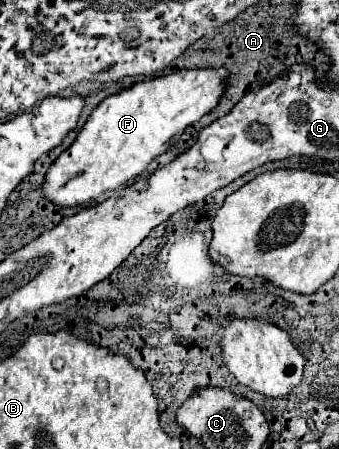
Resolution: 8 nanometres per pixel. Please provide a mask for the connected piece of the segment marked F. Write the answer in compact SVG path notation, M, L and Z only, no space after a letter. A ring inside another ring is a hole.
M205 68L205 70L177 70L163 78L153 78L147 82L137 82L119 94L105 98L89 116L85 126L81 128L75 142L49 166L47 178L41 186L43 196L63 208L81 206L97 200L105 192L119 190L127 182L139 178L153 158L165 154L185 132L187 126L195 124L203 114L213 110L219 96L223 94L223 86L227 80L225 68Z

